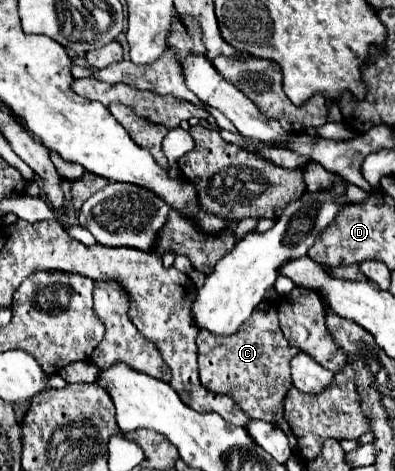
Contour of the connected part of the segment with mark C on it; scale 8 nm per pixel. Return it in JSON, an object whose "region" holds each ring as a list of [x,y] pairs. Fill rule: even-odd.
{"region":[[[266,301],[266,305],[260,305],[260,309],[256,309],[256,313],[252,313],[252,317],[240,325],[240,331],[234,335],[224,335],[218,337],[214,333],[210,333],[208,329],[200,329],[198,339],[198,365],[200,365],[200,381],[204,387],[208,387],[214,393],[224,393],[230,395],[236,405],[252,419],[262,419],[268,423],[278,425],[284,417],[284,399],[288,389],[292,387],[292,375],[290,375],[290,361],[300,353],[296,347],[292,347],[278,325],[278,311],[274,309],[272,303]]]}

